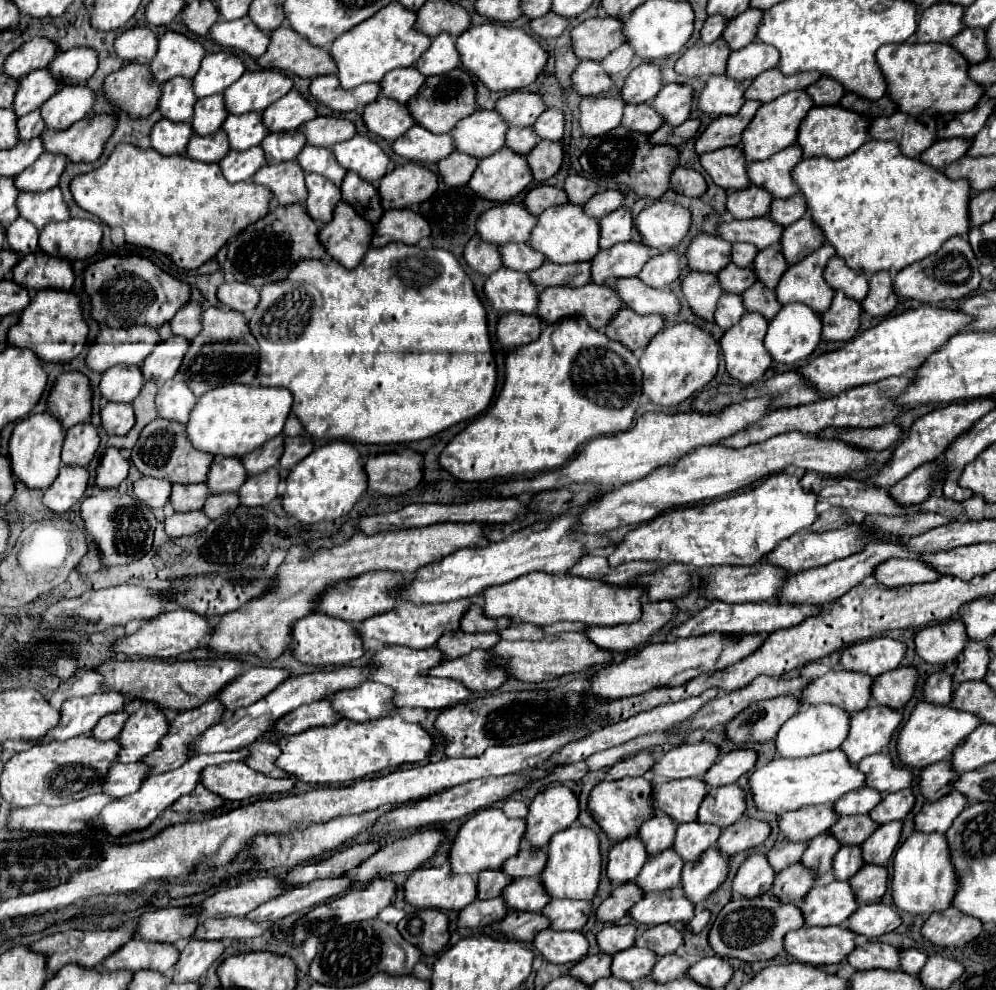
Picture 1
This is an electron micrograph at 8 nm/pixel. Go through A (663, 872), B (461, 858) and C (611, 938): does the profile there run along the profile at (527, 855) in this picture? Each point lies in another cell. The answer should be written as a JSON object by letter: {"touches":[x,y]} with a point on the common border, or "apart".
{"A":"apart","B":{"touches":[511,857]},"C":"apart"}

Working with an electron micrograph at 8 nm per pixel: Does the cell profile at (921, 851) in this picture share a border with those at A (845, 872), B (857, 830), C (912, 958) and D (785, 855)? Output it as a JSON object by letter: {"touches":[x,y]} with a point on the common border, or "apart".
{"A":"apart","B":"apart","C":"apart","D":"apart"}

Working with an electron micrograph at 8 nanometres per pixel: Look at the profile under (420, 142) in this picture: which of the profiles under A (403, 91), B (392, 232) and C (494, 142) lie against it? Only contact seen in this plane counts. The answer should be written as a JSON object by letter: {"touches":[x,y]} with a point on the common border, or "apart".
{"A":"apart","B":"apart","C":{"touches":[453,139]}}

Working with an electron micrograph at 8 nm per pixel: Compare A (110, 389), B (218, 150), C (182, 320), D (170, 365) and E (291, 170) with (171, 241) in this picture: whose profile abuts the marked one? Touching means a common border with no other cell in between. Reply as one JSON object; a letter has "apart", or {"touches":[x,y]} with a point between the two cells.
{"A":"apart","B":{"touches":[200,161]},"C":"apart","D":"apart","E":{"touches":[265,186]}}

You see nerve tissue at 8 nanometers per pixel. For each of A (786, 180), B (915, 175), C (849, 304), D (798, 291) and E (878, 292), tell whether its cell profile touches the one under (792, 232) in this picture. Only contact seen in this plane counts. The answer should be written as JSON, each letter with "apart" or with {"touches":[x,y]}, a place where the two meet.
{"A":"apart","B":{"touches":[818,227]},"C":"apart","D":{"touches":[808,254]},"E":"apart"}

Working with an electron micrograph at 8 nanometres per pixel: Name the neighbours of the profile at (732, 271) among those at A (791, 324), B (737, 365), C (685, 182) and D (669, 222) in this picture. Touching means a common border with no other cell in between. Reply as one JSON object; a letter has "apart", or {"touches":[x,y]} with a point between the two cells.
{"A":"apart","B":"apart","C":"apart","D":"apart"}

